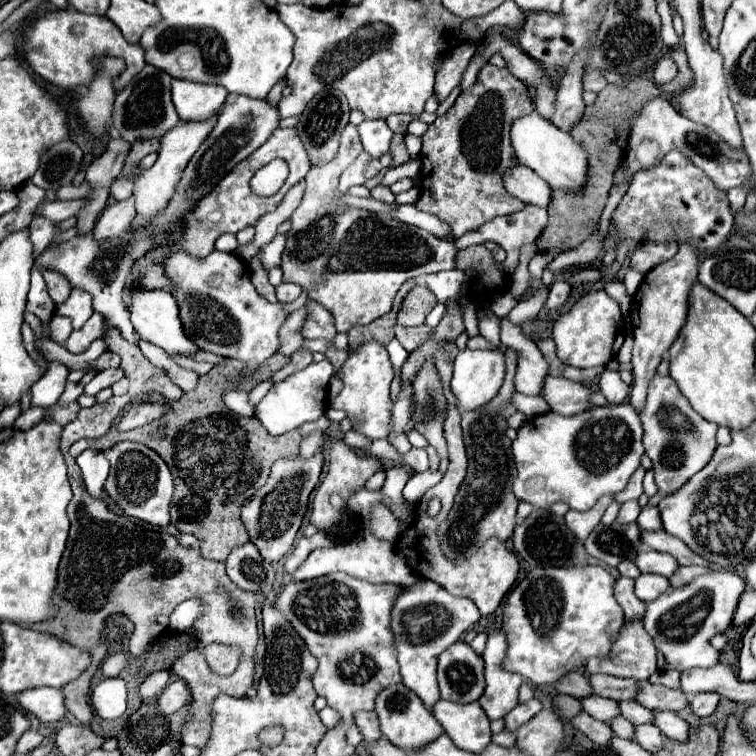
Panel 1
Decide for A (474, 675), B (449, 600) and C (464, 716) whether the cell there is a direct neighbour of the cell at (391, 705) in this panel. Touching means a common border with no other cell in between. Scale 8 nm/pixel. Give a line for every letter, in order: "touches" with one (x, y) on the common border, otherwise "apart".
A: apart
B: touches (417, 696)
C: touches (438, 722)

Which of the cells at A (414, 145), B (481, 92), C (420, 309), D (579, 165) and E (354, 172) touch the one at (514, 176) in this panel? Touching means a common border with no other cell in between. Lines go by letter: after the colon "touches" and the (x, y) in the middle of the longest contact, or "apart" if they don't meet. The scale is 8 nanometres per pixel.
A: apart
B: touches (507, 188)
C: apart
D: touches (539, 174)
E: apart

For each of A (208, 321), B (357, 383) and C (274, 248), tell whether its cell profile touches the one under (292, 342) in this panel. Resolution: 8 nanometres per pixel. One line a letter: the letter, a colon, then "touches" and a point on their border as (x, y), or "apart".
A: touches (277, 333)
B: apart
C: apart

